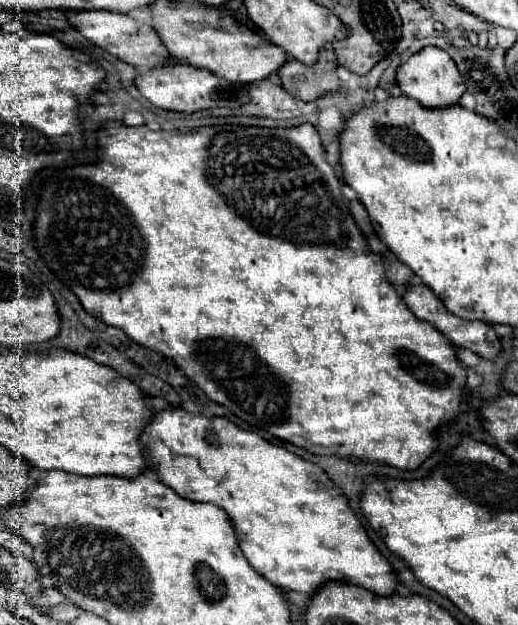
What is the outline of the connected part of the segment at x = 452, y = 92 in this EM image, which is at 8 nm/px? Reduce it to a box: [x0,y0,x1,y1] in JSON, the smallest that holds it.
[396,46,466,108]

